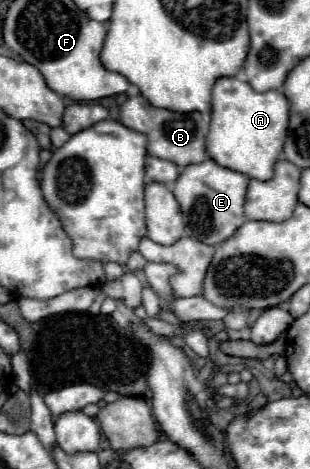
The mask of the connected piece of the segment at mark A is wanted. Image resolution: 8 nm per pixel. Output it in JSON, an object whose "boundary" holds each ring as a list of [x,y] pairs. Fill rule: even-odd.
{"boundary":[[[236,77],[218,79],[212,89],[212,121],[206,139],[208,155],[222,167],[240,171],[250,179],[268,181],[282,153],[288,131],[288,111],[288,99],[282,91],[256,93]]]}

